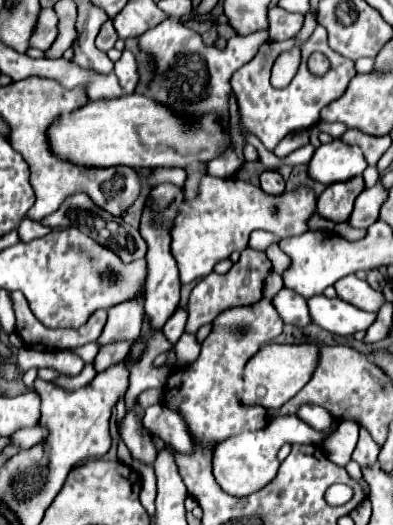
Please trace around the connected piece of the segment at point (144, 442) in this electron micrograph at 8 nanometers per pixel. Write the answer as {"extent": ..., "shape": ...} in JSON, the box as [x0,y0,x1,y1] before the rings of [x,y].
{"extent":[120,413,156,465],"shape":[[[128,413],[122,427],[120,427],[120,435],[122,435],[122,441],[126,443],[126,447],[130,449],[132,457],[146,463],[146,465],[152,465],[154,459],[156,459],[156,449],[152,447],[152,437],[150,435],[144,435],[140,431],[140,423],[136,419],[136,413]]]}

